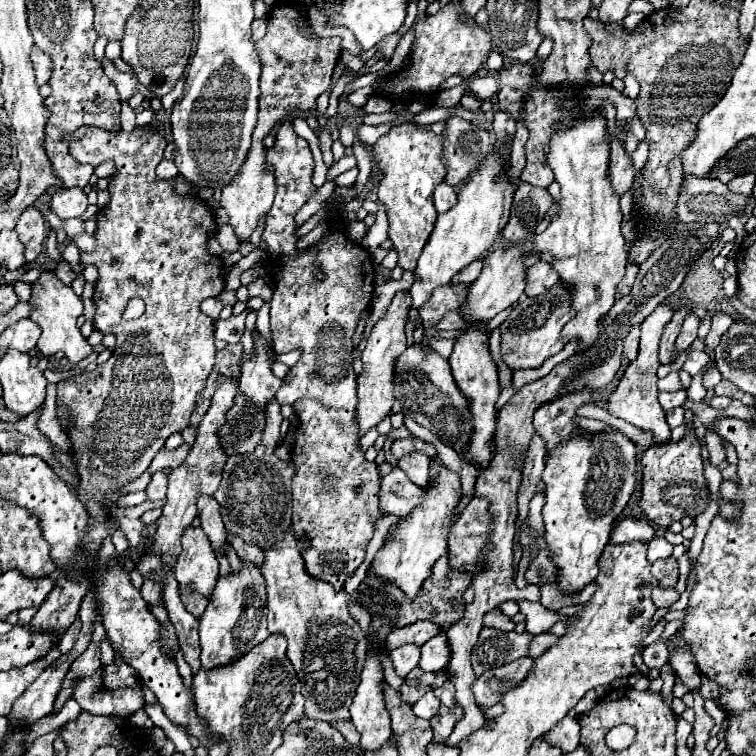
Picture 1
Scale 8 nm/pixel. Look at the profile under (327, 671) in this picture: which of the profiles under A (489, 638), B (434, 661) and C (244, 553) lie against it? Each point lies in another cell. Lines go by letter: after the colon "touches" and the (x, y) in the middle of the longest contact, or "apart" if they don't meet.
A: apart
B: apart
C: touches (264, 558)

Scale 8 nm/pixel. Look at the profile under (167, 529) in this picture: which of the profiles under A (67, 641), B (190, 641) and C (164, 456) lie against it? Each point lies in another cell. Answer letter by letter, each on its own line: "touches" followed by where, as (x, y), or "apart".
A: apart
B: touches (160, 560)
C: touches (183, 460)

